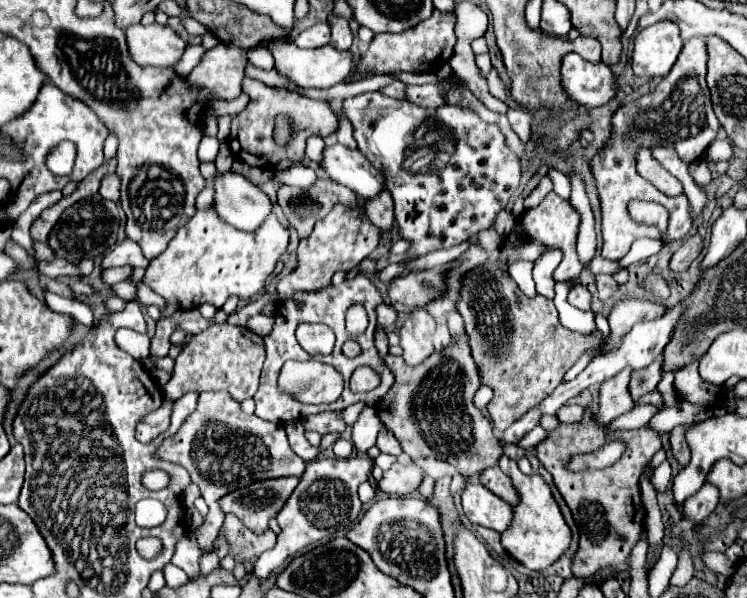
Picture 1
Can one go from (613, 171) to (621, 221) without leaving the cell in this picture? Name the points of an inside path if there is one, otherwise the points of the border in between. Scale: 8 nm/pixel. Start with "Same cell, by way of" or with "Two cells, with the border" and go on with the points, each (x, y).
Same cell, by way of (619, 196)

